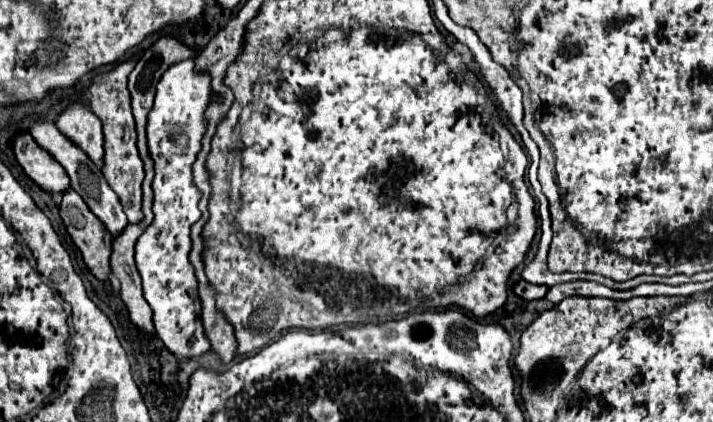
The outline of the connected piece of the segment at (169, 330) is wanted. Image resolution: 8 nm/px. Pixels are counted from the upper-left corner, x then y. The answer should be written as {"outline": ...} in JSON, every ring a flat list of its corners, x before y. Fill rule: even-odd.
{"outline":[[194,58,172,64,158,82,156,102,154,102,152,112,148,114,148,126,146,126,148,148,150,148,150,156,154,160,154,170,156,170,156,176,154,176,154,206,152,206,154,220,136,242,136,266,138,266,138,272,142,276,144,298,150,304,152,314,154,314,152,320,154,320,154,330,156,330,158,338,164,342,164,346,172,354,184,356,184,358,200,356,210,348,210,342,206,340,206,332,204,332,202,320,200,320,202,302,198,300,198,280,194,276,194,266,190,264,188,256,190,256,190,250,192,250,190,226,200,216,200,210,198,210,200,190,192,182,192,164,196,160,196,154,202,148,202,144,198,142,198,136,200,136,198,130,206,130,208,120,206,120,204,112,214,98,216,96,214,96,214,90,210,86,210,72,196,70]]}

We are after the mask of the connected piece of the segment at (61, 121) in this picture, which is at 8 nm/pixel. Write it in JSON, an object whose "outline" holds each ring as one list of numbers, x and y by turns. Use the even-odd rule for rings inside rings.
{"outline":[[70,104,58,118,56,126,60,128,62,134,66,134,72,142,76,142,90,158,92,162,100,168,102,166,102,122,90,108,82,104]]}

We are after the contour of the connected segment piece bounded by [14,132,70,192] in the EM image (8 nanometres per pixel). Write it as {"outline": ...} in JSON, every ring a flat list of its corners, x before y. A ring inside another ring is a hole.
{"outline":[[28,132,14,138,14,154,24,172,46,192,64,192,70,188,66,170,54,158,50,158,44,148,38,148]]}

